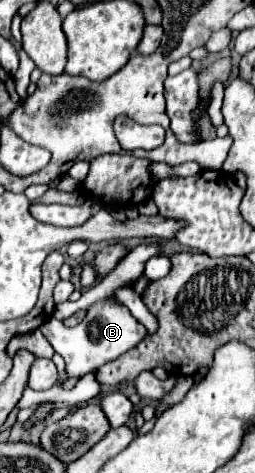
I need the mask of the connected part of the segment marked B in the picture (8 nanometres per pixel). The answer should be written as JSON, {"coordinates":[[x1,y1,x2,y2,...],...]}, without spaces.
{"coordinates":[[114,292,108,294,106,298,94,302,92,306,88,306,86,316,78,326,66,328,60,320,50,318,46,324,42,324,40,330,46,336,46,340,52,344,56,354,60,354,64,358,68,378,96,372,102,364,116,360,118,356,128,352,130,348,134,348,146,336,146,328,130,314,130,310,124,304,120,304,116,300]]}

